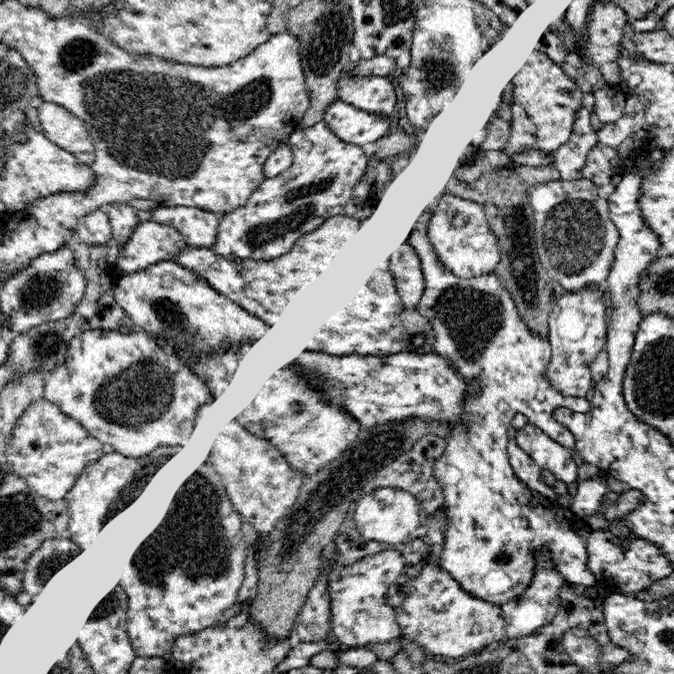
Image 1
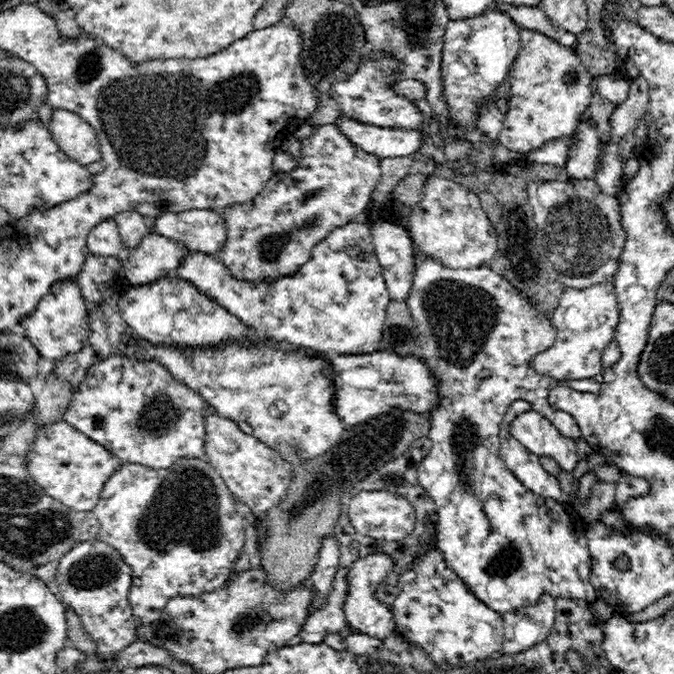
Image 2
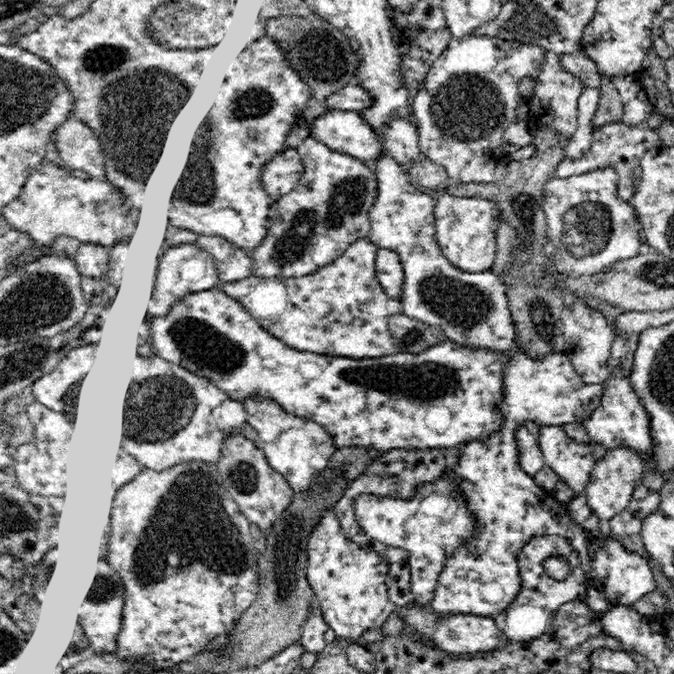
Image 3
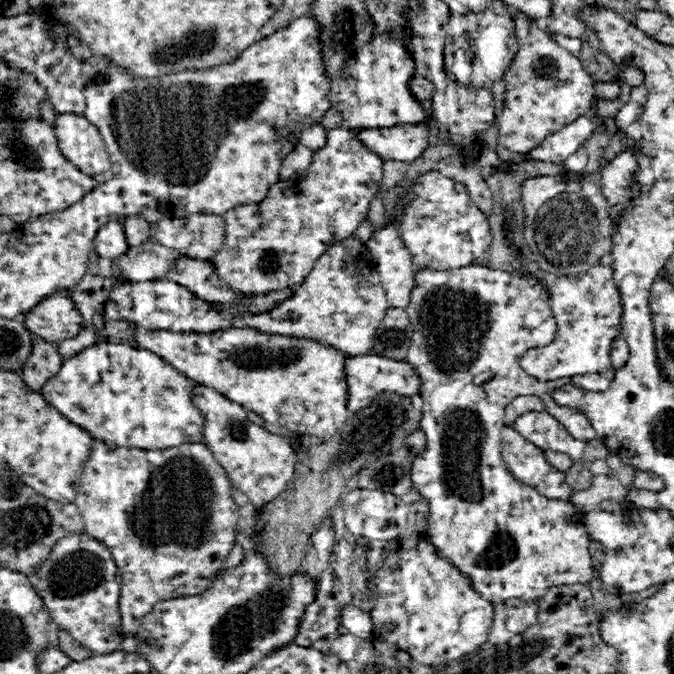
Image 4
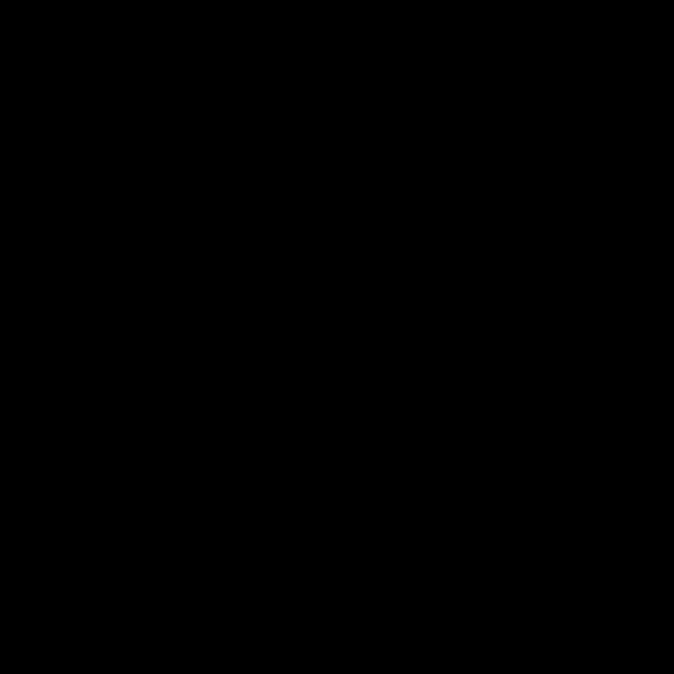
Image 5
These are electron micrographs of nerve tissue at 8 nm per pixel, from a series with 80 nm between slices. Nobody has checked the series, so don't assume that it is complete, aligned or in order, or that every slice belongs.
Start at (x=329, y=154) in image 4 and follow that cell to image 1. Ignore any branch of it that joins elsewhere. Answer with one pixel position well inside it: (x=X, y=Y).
(x=317, y=185)

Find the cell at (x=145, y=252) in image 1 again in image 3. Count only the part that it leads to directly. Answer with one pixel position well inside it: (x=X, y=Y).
(x=184, y=270)

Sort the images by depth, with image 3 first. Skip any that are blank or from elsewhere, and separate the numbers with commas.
3, 1, 2, 4

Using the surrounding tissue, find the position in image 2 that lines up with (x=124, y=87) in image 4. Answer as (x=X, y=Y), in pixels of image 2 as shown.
(x=117, y=81)

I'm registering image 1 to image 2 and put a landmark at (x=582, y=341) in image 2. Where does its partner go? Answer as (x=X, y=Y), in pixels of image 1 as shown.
(x=577, y=350)

